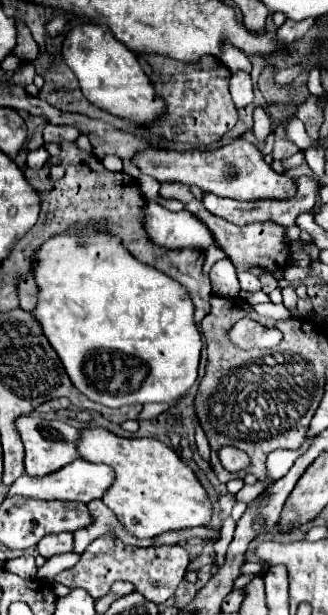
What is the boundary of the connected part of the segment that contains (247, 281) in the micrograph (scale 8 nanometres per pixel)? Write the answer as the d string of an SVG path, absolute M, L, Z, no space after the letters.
M240 271L238 273L238 281L240 281L240 287L244 291L260 291L260 279L254 277L252 273L248 271Z

